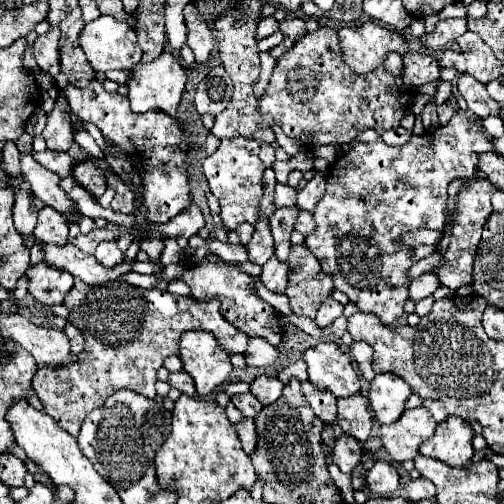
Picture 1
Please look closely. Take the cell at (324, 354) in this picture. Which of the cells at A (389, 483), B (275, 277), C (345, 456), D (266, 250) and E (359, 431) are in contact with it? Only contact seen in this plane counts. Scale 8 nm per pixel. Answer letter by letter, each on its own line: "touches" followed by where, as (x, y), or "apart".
A: apart
B: apart
C: apart
D: apart
E: touches (349, 396)

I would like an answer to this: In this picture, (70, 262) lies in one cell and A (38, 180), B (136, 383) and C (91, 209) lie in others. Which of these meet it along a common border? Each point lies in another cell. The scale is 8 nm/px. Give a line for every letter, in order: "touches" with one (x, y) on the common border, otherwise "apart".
A: apart
B: touches (93, 284)
C: apart

